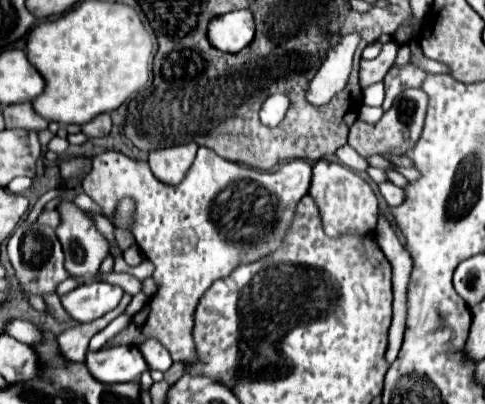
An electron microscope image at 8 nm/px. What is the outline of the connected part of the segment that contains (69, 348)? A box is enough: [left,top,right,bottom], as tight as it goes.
[57,294,131,362]

